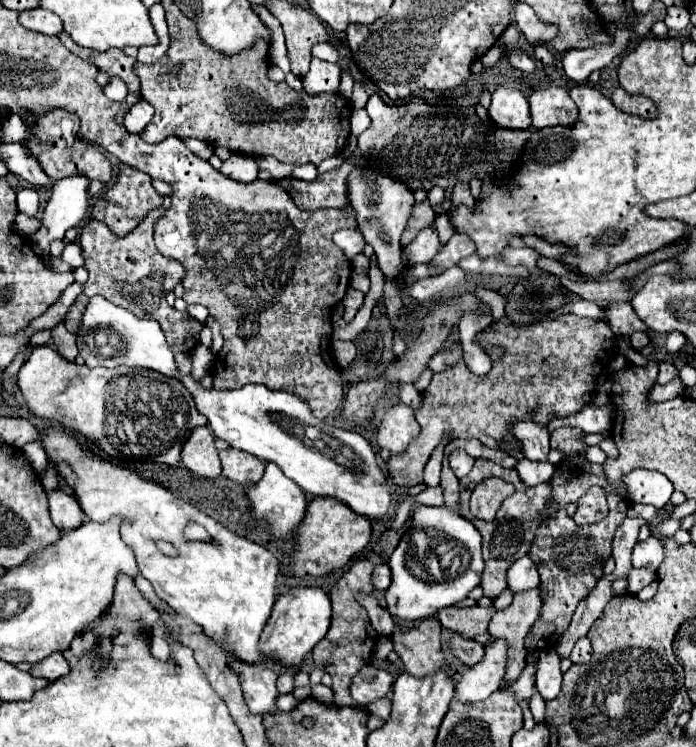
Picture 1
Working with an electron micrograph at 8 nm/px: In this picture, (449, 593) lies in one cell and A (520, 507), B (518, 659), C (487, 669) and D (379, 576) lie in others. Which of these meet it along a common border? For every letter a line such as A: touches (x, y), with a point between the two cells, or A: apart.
A: touches (481, 543)
B: apart
C: apart
D: touches (391, 576)

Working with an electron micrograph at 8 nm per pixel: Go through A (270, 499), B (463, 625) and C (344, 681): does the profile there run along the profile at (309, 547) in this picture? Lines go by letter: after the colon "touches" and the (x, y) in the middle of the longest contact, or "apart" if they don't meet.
A: touches (303, 519)
B: apart
C: touches (348, 564)

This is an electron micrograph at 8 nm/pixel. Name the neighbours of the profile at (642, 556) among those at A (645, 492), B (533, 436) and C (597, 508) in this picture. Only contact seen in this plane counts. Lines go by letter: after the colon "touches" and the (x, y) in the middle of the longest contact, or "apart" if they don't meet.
A: apart
B: apart
C: apart

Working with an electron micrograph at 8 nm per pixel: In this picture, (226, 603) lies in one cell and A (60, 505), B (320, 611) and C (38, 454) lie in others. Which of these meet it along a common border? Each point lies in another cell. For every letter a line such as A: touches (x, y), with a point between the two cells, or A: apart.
A: touches (81, 507)
B: touches (262, 630)
C: touches (44, 449)

